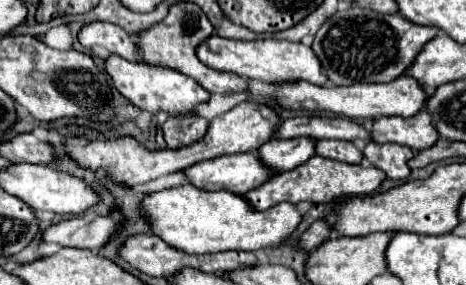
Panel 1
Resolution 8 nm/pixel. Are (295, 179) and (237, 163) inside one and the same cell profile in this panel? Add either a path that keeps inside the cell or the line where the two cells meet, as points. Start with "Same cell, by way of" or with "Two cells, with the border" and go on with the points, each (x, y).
Two cells, with the border (245, 197), (250, 190), (259, 188), (279, 173)

